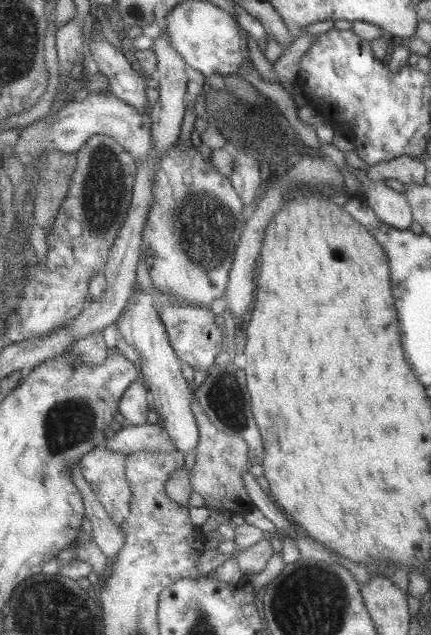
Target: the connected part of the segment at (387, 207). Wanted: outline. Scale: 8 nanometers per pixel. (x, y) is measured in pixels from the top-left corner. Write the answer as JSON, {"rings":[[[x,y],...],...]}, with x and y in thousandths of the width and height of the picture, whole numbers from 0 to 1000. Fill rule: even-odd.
{"rings":[[[856,285],[842,301],[845,317],[865,329],[879,348],[916,361],[949,362],[958,345],[940,309],[893,294],[889,285]]]}

